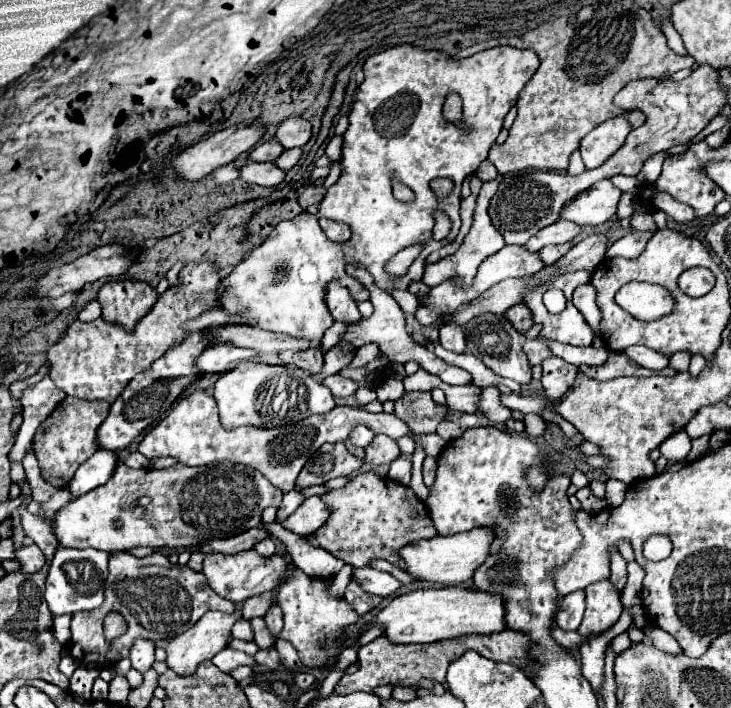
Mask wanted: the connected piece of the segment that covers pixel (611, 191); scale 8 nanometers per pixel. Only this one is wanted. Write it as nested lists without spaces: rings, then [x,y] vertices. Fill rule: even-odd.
[[[609,180],[597,182],[593,188],[583,190],[573,200],[569,200],[559,214],[559,220],[571,220],[581,226],[603,224],[617,212],[621,190],[615,188]]]

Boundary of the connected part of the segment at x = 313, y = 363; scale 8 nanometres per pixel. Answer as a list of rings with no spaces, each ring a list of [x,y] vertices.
[[[285,350],[281,352],[281,360],[287,366],[297,366],[307,370],[309,374],[319,374],[323,370],[323,354],[313,354],[313,350],[307,350],[307,352]]]

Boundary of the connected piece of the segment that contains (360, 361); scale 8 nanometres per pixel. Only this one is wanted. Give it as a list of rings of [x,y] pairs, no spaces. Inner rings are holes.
[[[370,343],[363,345],[357,349],[357,352],[350,364],[353,368],[364,366],[368,362],[374,360],[379,355],[379,353],[380,350],[377,344]]]

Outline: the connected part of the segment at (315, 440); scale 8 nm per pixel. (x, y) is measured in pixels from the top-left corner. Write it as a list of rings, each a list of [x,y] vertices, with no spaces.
[[[195,388],[179,396],[171,404],[169,414],[145,434],[137,450],[145,454],[149,460],[159,458],[159,456],[171,456],[185,466],[209,466],[217,462],[243,464],[251,470],[261,472],[275,488],[279,488],[285,494],[295,488],[295,480],[301,468],[321,444],[345,440],[347,434],[357,424],[367,424],[375,434],[381,432],[393,440],[401,436],[409,436],[409,428],[405,428],[403,420],[399,420],[397,416],[385,414],[385,412],[371,414],[365,408],[357,408],[357,406],[353,408],[337,406],[325,414],[315,414],[297,424],[287,424],[287,426],[277,426],[277,428],[263,428],[263,426],[253,426],[253,424],[225,428],[221,424],[217,400],[211,394],[211,390]]]

